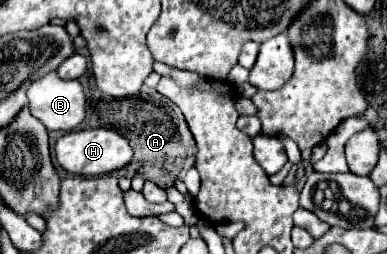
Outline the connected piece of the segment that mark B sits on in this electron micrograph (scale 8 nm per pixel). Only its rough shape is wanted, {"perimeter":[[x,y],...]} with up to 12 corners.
{"perimeter":[[57,72],[27,90],[31,114],[47,130],[73,130],[85,118],[79,80]]}

